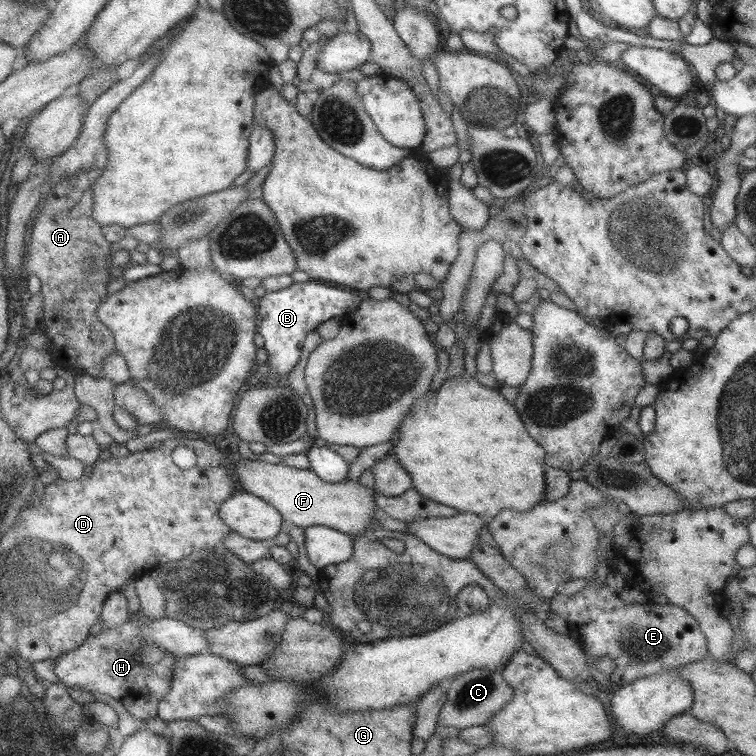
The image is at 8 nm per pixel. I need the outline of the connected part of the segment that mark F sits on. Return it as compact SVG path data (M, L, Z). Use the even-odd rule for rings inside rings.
M244 458L231 464L230 470L233 470L232 475L237 476L236 482L245 492L273 505L279 511L284 524L295 525L301 529L307 529L311 525L325 526L353 537L365 534L374 526L375 489L362 486L358 481L345 479L341 482L328 483L307 468L293 468L281 462L271 464Z

